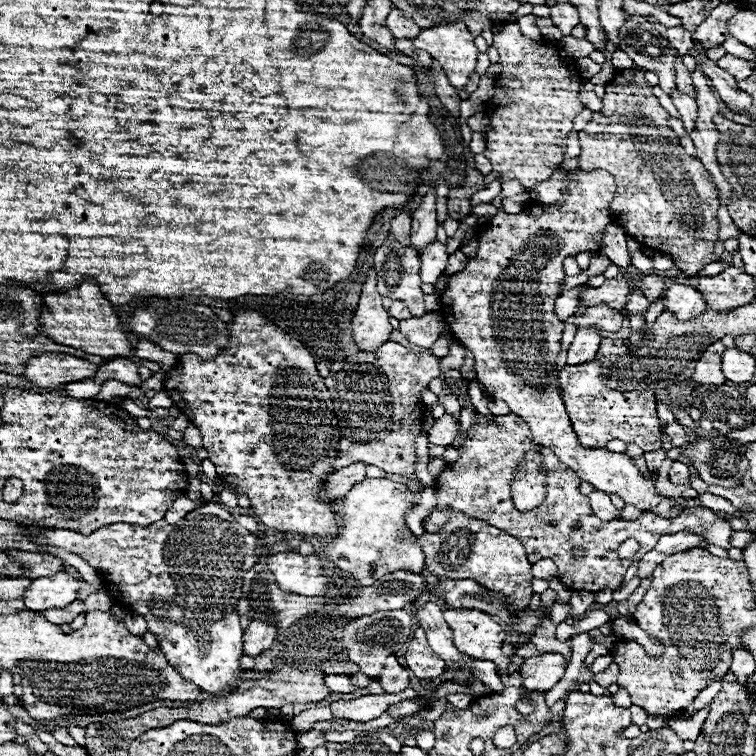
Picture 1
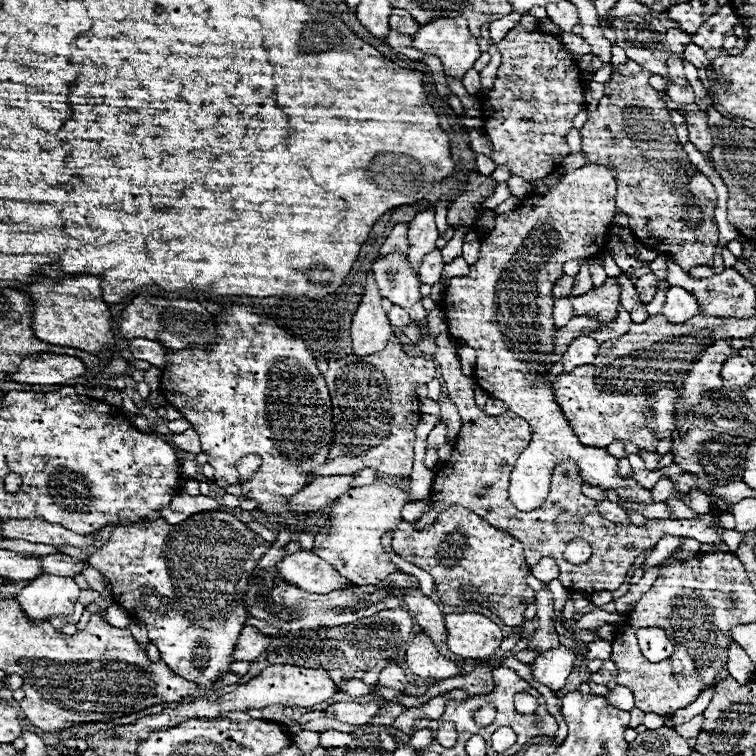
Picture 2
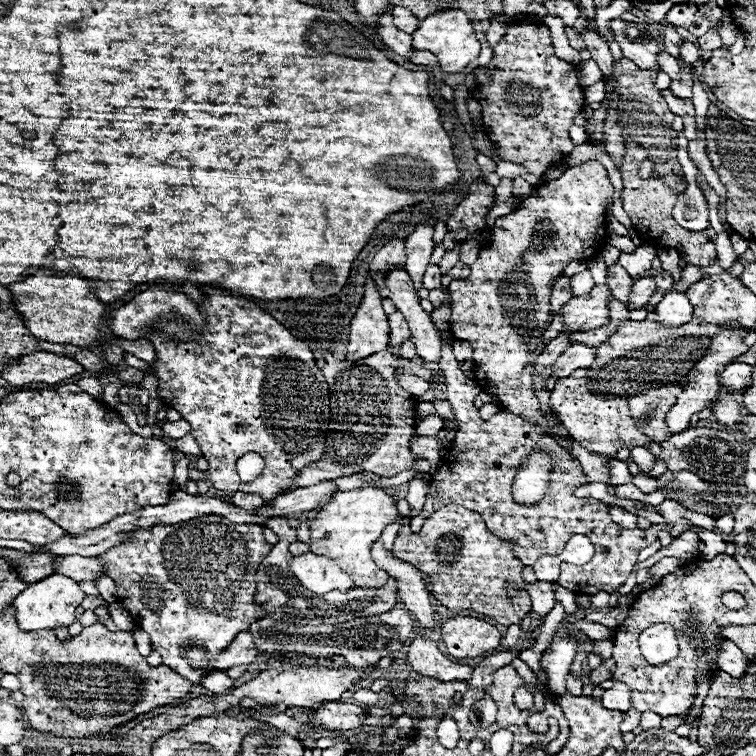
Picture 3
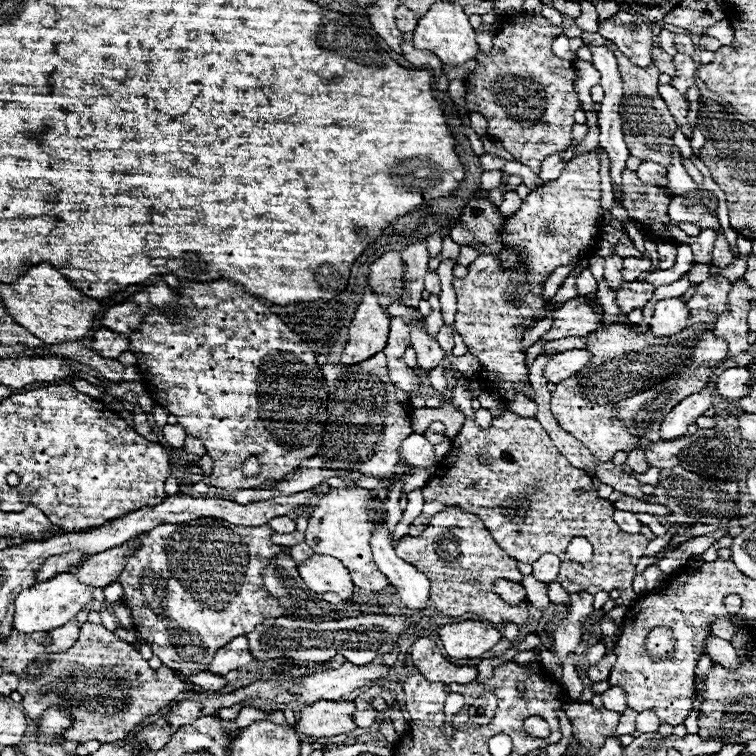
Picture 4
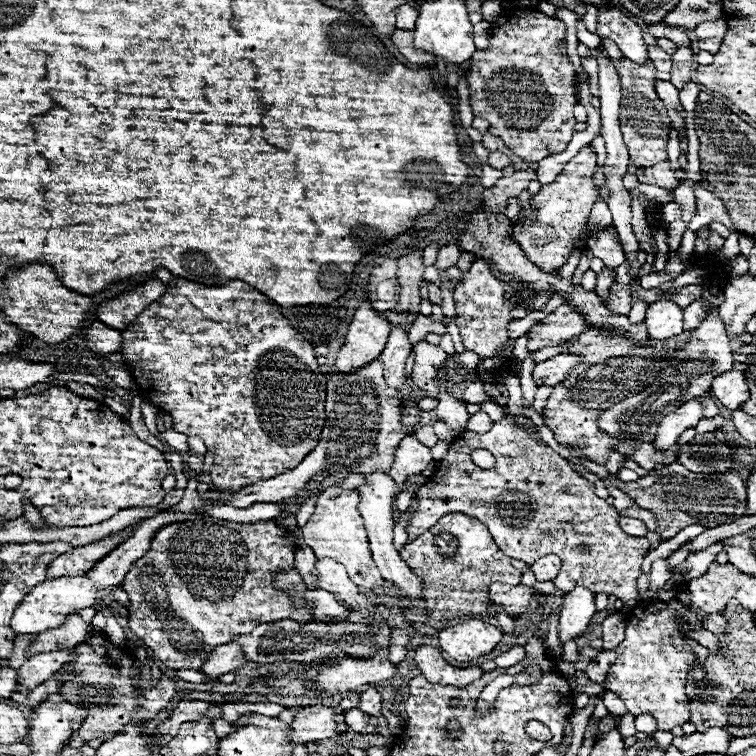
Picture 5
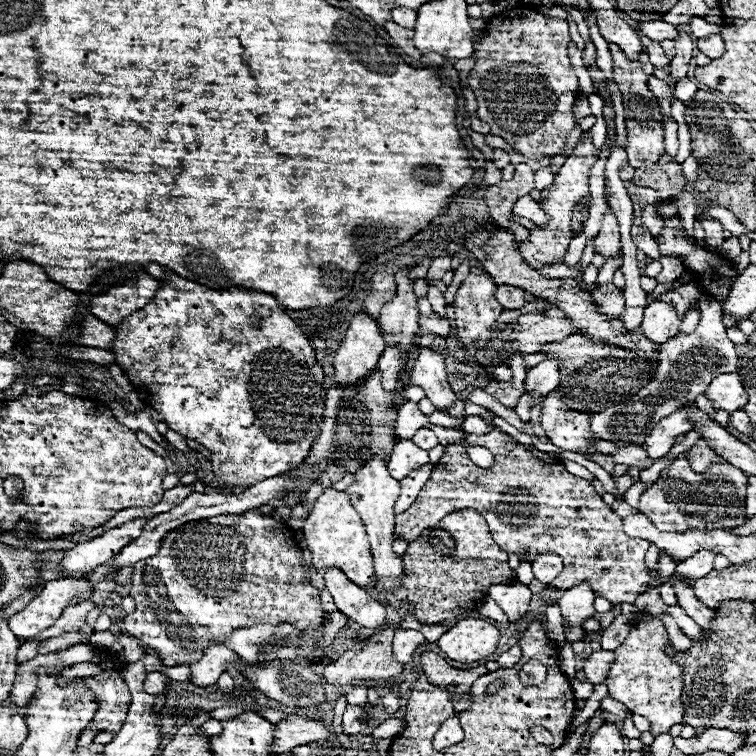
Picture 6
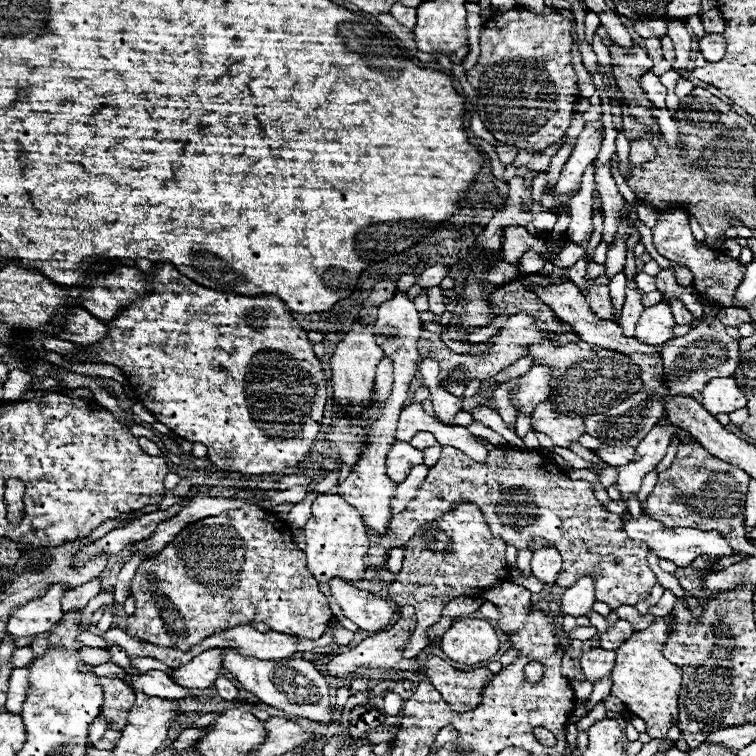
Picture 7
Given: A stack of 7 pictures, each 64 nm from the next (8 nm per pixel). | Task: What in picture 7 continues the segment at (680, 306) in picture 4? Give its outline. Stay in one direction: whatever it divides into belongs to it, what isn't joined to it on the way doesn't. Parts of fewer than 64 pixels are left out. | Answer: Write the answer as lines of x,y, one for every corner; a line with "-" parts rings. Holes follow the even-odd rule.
658,302
642,312
636,326
636,340
652,346
662,346
666,340
672,338
674,326
676,322
670,312
670,306
664,302

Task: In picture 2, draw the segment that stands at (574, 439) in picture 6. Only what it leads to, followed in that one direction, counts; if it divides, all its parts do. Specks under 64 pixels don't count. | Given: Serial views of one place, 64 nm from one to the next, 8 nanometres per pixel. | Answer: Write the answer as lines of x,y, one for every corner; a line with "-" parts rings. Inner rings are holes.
592,364
578,366
572,372
558,374
554,378
554,394
564,410
566,420
570,422
574,434
584,446
594,446
594,448
606,448
614,440
622,442
632,442
642,450
654,452
658,438
654,432
646,428
646,420
652,416
650,408
650,394
620,394
620,392
604,392
596,384
596,376

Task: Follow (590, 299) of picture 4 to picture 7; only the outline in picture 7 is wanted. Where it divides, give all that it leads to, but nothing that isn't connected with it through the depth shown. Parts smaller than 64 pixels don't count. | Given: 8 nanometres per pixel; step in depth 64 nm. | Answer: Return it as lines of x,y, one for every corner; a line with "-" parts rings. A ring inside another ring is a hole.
518,314
518,316
512,316
512,318
508,320
508,324
502,328
500,334
496,334
496,336
490,338
492,348
490,348
488,352
484,352
482,356
456,354
456,352
452,352
434,332
428,332
428,330
424,330
424,334
422,334
422,338
420,338
418,352
422,354
422,358
424,358
424,356
432,356
432,358
440,360
444,384
448,386
448,390
450,390
454,396
462,398
462,396
464,396
464,388
468,386
470,380
476,380
476,378
478,378
478,380
486,380
486,378
490,378
490,376
496,376
500,370
508,368
508,366
514,364
518,358
522,358
522,356
530,350
530,346
532,346
534,342
542,342
542,340
552,338
552,336
556,336
556,332
542,332
542,330
536,328
536,318
534,318
534,316
530,316
530,314

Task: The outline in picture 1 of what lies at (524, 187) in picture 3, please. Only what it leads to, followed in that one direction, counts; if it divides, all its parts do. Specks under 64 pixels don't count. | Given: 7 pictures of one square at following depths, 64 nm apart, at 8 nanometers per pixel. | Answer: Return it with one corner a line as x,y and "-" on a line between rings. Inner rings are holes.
509,180
502,184
500,196
502,196
502,198
510,198
510,196
516,196
516,194
520,194
520,192
522,192
522,194
527,193
527,190
517,180

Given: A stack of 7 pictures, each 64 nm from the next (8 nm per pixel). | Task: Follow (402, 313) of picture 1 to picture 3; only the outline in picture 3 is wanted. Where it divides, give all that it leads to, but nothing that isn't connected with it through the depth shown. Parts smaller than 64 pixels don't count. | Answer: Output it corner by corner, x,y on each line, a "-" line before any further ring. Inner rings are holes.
400,310
388,314
388,320
390,320
390,346
396,348
396,352
398,352
402,342
410,338
410,330
408,330
406,318
402,316

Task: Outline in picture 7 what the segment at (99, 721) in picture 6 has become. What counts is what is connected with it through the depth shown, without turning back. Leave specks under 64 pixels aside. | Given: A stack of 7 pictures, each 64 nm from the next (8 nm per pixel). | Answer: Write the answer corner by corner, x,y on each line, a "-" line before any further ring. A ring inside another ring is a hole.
100,678
100,686
104,692
102,716
108,718
108,728
120,732
128,720
128,708
132,706
134,692
132,688
118,678

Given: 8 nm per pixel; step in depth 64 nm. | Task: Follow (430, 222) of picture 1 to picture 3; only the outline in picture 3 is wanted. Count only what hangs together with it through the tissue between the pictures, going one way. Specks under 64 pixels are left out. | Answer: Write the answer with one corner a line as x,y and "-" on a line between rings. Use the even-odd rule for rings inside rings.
430,220
420,222
414,232
406,238
406,264
408,274
412,274
412,282
416,288
422,286
422,274
424,274
424,264
430,260
434,250
434,226

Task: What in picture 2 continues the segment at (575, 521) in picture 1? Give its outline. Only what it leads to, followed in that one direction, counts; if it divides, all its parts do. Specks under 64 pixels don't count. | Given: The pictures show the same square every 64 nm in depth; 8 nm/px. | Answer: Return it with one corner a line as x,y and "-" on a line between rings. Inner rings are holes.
442,332
436,338
436,354
432,358
440,368
440,378
448,388
448,396
458,406
458,412
462,416
462,430
454,444
454,454
450,462
448,464
444,462
434,478
434,486
430,492
432,494
432,508
428,512
430,516
422,516
416,524
418,528
432,526
438,520
440,512
444,512
448,506
464,506
474,514
480,514
480,518
492,524
494,528
500,528
502,532
508,532
510,536
518,538
524,544
524,556
528,566
534,566
542,556
550,556
560,566
560,582
568,590
578,590
588,594
600,590
610,590
610,592
618,590
620,584
626,580
626,574
634,558
644,554
646,550
652,550
664,534
696,538
702,544
704,542
722,544
718,530
724,528
720,524
718,528
710,526
710,522
718,522
716,514
698,514
696,518
686,518
686,520
646,520
646,524
642,526
606,522
596,512
596,502
580,492
580,486
584,482
580,480
579,469
572,461
555,466
550,484
552,488
546,502
540,508
532,512
516,510
508,500
508,480
518,454
522,454
522,450
530,444
532,438
530,424
526,424
524,420
520,420
520,416
509,410
500,416
486,416
474,404
476,382
474,378
462,374
460,362
456,358
456,340
448,332
-
574,538
584,538
592,548
592,556
578,566
564,560
564,550
-
630,544
634,544
634,550
628,550

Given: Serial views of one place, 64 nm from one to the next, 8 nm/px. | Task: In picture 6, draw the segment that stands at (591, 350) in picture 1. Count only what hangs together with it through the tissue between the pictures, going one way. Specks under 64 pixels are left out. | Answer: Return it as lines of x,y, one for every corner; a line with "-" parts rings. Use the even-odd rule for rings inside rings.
552,358
552,360
544,360
536,364
534,368
530,368
530,372
526,374
524,386
530,390
534,400
540,396
546,396
560,384
560,364
562,360

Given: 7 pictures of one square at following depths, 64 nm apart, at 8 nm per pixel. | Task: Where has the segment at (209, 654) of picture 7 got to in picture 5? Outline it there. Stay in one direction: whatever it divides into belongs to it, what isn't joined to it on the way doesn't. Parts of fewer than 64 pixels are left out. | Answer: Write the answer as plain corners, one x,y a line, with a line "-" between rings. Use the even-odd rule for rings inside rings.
228,642
222,644
220,648
216,648
216,652
212,652
212,656
206,660
202,672
210,678
220,678
226,672
234,672
238,668
242,668
248,662
246,654
242,652
238,642

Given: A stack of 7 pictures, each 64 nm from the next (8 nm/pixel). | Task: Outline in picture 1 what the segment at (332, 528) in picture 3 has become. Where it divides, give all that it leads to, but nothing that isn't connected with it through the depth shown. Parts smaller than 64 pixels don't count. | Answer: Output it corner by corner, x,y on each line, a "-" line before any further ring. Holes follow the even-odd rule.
368,478
358,482
346,496
340,498
340,536
332,540
324,540
326,546
332,546
332,562
346,578
344,586
332,582
332,588
326,596
338,596
346,588
370,586
378,578
388,572
408,570
422,572
424,568
424,552
416,540
416,536
406,526
404,516
414,508
414,494
406,484
392,482
388,478

